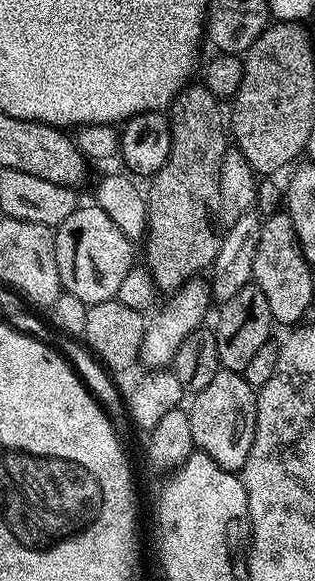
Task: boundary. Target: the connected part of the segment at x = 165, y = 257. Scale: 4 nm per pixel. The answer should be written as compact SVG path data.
M203 83L185 85L173 99L170 106L170 155L164 166L151 178L152 186L146 189L148 232L143 242L143 260L152 273L157 290L164 295L177 292L189 280L203 274L203 269L205 272L211 267L220 250L220 172L222 159L230 148L230 137L226 132L225 118L220 118L220 109L216 105L219 105L217 97Z

